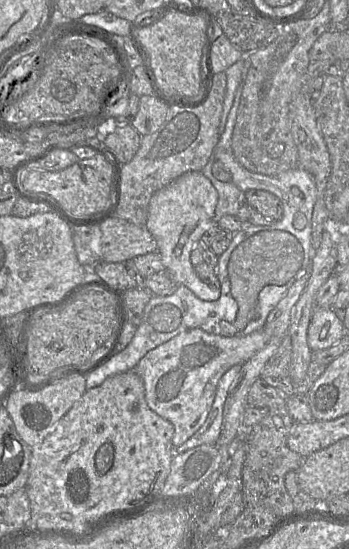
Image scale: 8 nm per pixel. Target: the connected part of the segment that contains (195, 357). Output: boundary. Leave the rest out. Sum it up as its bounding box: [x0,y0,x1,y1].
[134,328,266,447]

